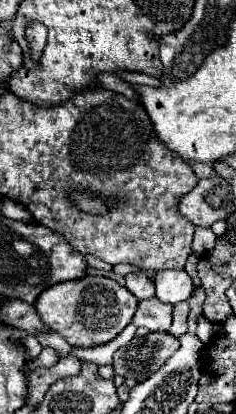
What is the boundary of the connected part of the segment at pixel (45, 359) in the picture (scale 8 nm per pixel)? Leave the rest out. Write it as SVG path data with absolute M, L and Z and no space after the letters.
M44 347L42 353L36 359L28 361L28 365L24 367L24 373L34 371L36 367L50 367L50 365L54 365L54 349L52 347Z

